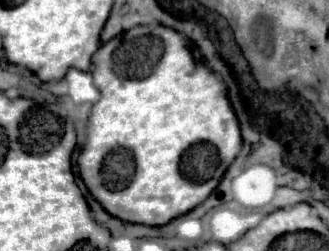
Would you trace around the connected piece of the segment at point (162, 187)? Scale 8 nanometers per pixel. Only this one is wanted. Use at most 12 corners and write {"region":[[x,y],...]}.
{"region":[[154,26],[92,58],[78,156],[108,214],[202,204],[242,136],[220,76]]}

